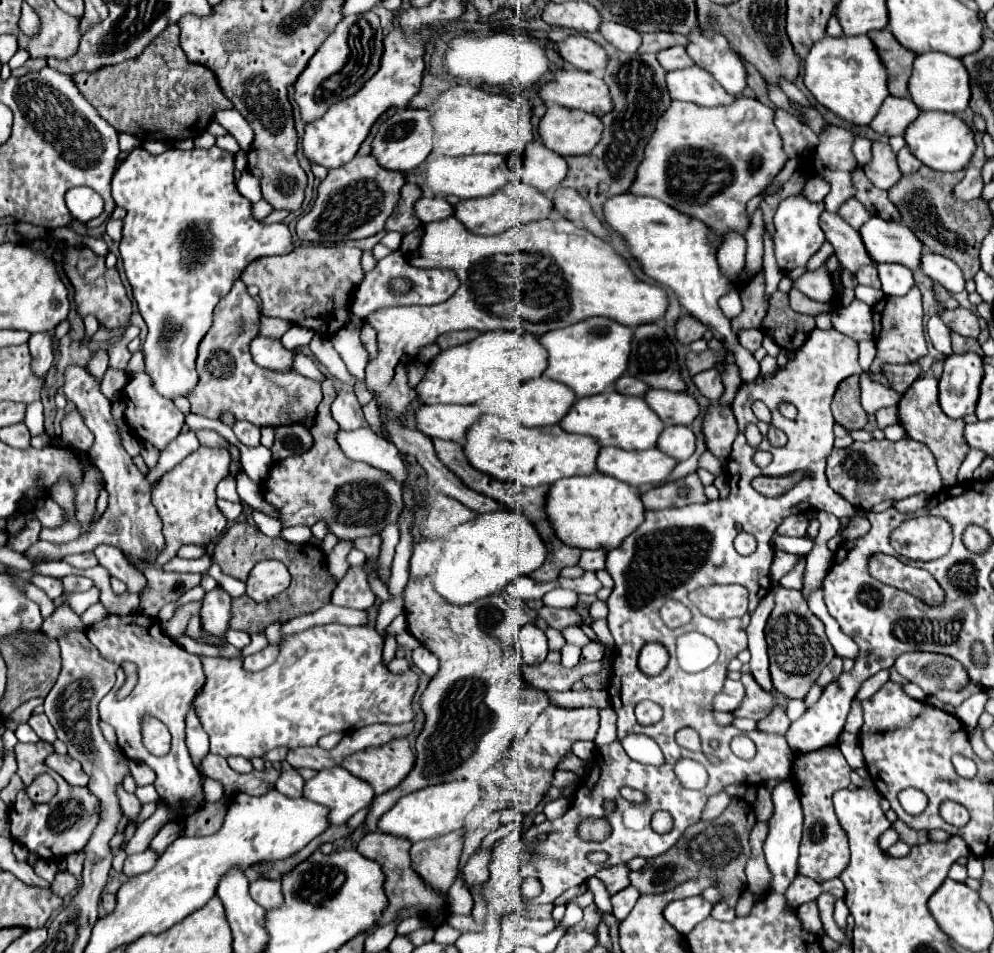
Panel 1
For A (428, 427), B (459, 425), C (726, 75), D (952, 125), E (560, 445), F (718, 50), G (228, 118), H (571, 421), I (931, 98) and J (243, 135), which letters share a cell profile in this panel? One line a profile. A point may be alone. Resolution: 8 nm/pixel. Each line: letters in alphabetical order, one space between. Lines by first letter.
A B
C F
D
E
G J
H
I

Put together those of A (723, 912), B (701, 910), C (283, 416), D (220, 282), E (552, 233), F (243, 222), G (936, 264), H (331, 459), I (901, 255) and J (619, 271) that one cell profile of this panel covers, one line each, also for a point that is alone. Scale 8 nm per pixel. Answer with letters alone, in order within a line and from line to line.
A
B
C
D F
E J
G
H
I

